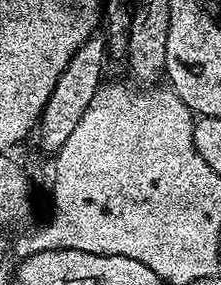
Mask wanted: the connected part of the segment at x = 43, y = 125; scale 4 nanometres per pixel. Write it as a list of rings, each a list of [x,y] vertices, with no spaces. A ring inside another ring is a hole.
[[[93,37],[85,41],[70,57],[70,65],[62,69],[62,77],[58,77],[58,85],[54,85],[54,93],[50,93],[50,101],[40,114],[38,124],[38,135],[40,131],[40,147],[49,153],[60,150],[62,145],[66,145],[66,140],[70,138],[70,133],[82,121],[82,116],[86,114],[86,109],[90,109],[90,100],[94,93],[98,93],[100,84],[105,82],[104,63],[109,62],[109,55],[105,40],[100,37]]]

